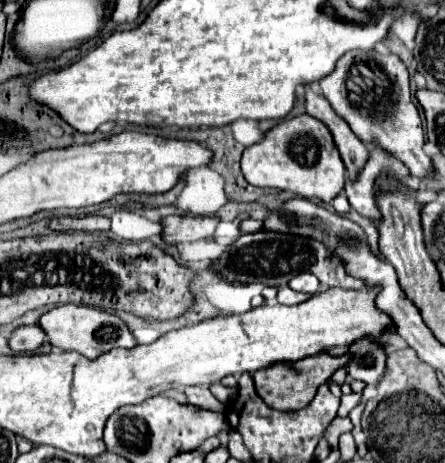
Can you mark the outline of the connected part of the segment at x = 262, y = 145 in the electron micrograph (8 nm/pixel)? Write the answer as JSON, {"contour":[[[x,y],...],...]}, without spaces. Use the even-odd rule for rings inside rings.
{"contour":[[[298,114],[270,128],[264,138],[244,150],[242,172],[246,180],[260,188],[288,190],[302,198],[318,198],[330,202],[344,188],[344,162],[332,140],[328,126],[314,116]]]}

